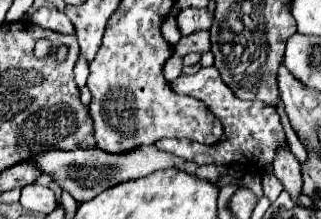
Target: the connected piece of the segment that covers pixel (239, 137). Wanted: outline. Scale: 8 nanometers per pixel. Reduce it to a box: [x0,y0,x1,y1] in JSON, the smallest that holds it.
[156,67,284,171]

